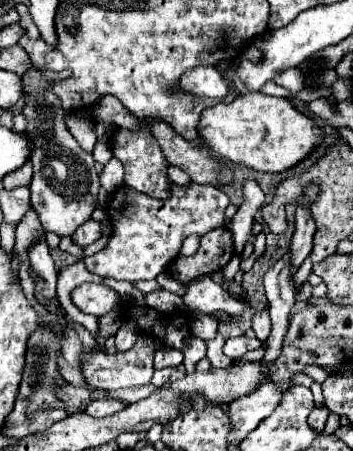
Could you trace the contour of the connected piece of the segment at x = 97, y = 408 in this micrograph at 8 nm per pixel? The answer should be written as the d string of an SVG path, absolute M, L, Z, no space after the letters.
M103 399L103 401L91 401L85 413L91 417L107 417L121 409L123 409L123 403L119 403L117 399Z

